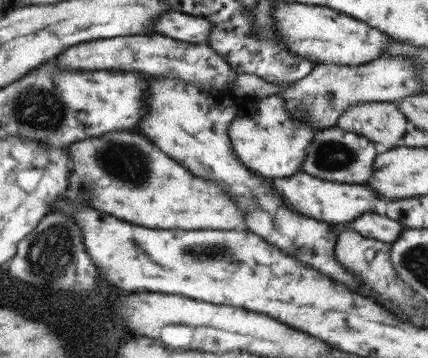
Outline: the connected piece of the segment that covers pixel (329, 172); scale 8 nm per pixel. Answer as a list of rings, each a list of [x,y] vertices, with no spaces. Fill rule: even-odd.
[[[336,125],[318,131],[315,130],[311,142],[305,149],[305,158],[301,161],[300,170],[311,176],[329,181],[333,180],[333,182],[361,184],[370,177],[371,165],[373,164],[373,158],[375,158],[375,148],[379,148],[379,146],[375,146],[374,142],[367,140],[364,136],[354,132],[345,132]]]

